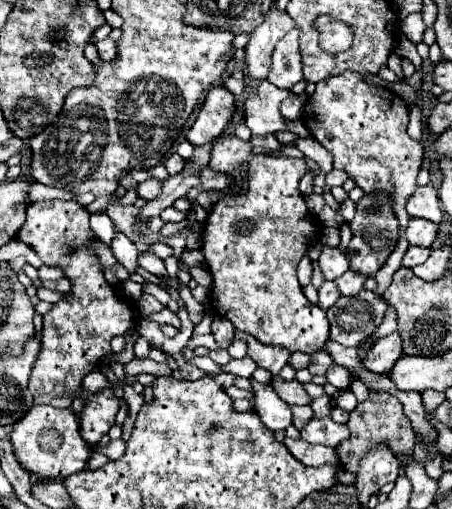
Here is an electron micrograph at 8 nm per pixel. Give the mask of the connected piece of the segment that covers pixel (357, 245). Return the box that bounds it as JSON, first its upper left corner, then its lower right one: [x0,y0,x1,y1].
[346,192,398,276]

